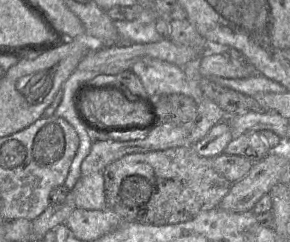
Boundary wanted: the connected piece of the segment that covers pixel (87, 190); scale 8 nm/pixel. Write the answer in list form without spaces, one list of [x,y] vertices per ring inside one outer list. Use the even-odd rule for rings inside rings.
[[[102,172],[81,176],[71,191],[78,209],[103,210],[108,207]]]

